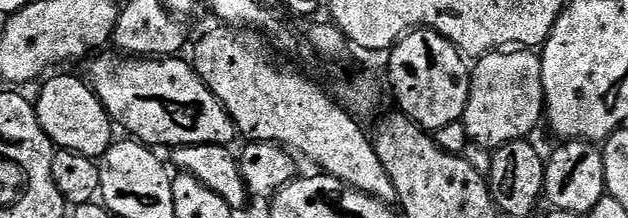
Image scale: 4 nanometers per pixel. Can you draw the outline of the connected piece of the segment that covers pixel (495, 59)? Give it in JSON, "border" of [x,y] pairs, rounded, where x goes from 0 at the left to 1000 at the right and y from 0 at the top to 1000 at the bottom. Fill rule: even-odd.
{"border":[[[793,229],[764,261],[752,298],[747,463],[737,537],[752,656],[787,688],[804,656],[847,628],[855,564],[863,564],[866,505],[868,417],[861,372],[861,266],[854,234]]]}

